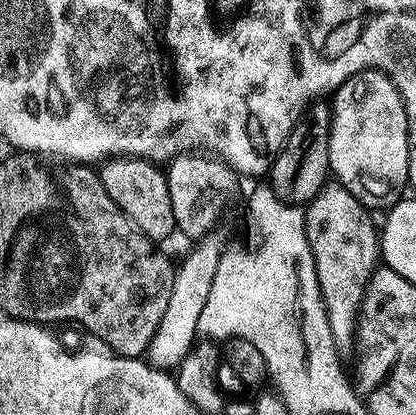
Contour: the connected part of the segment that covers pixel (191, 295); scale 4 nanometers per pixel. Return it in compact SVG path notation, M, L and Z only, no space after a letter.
M217 232L203 234L192 244L195 246L188 251L187 258L178 262L169 307L165 307L165 315L161 315L161 323L151 340L149 360L156 369L174 370L197 340L201 311L205 311L205 299L209 299L209 287L213 287L217 275L217 263L221 263L221 255L229 241L225 234Z

